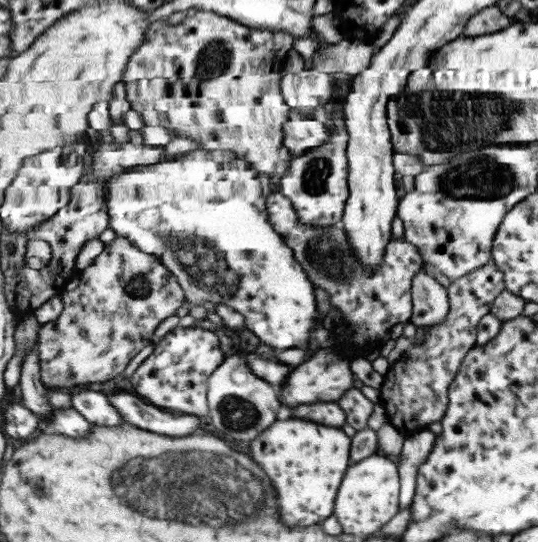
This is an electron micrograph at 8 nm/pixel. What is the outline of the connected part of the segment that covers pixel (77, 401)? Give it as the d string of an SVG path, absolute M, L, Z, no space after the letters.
M88 388L88 391L73 393L72 408L76 409L84 418L88 418L93 425L105 425L116 427L125 421L120 411L110 403L108 395L100 392L99 389Z

